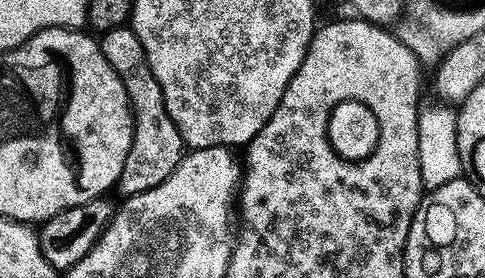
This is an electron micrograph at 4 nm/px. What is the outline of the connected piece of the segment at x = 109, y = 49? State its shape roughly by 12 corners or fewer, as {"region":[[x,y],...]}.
{"region":[[128,26],[101,43],[135,114],[117,192],[161,186],[185,145],[141,38]]}

